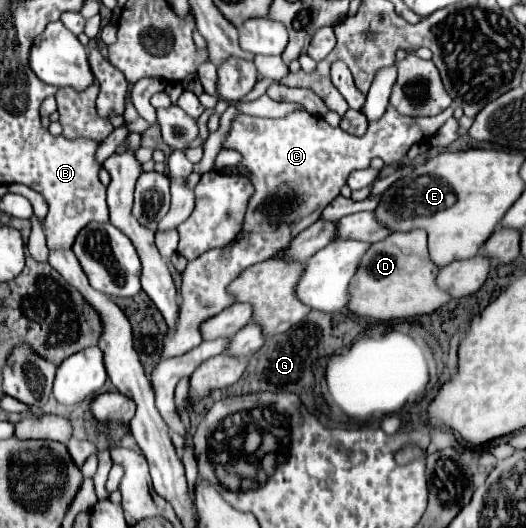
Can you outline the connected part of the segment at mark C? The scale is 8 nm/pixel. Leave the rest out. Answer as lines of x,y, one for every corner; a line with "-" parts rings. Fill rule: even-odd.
388,107
380,119
370,121
364,137
348,135
338,127
330,127
322,117
314,117
304,111
282,119
238,115
224,147
232,147
242,153
240,167
248,167
252,171
250,181
256,193
248,203
238,241
234,241
232,247
206,251
198,259
190,261
182,271
178,323
170,335
164,335
162,359
178,357
198,347
202,341
198,331
200,323
234,303
226,287
246,267
272,259
300,231
318,221
322,209
340,193
354,169
366,169
374,157
384,159
388,165
400,163
412,145
432,137
446,123
446,119
452,117
452,113
454,109
448,107
438,117
408,117
394,111
394,107

